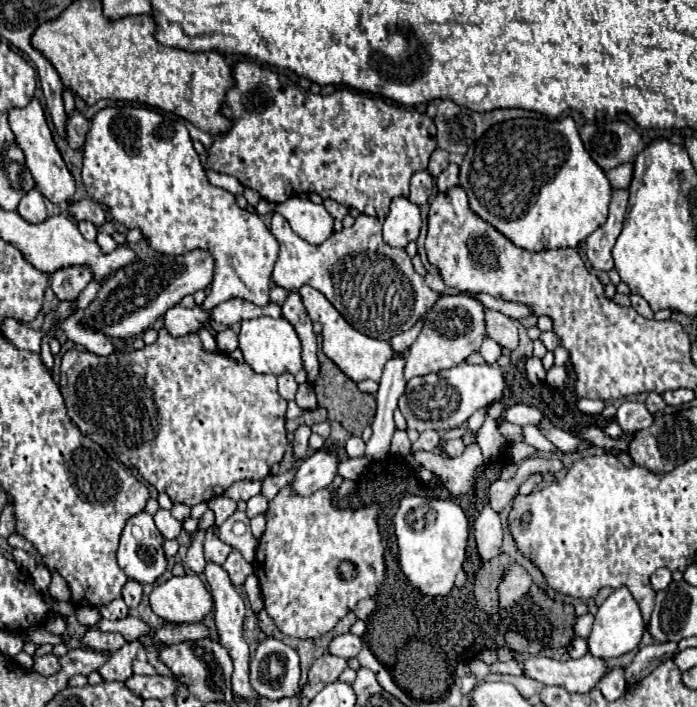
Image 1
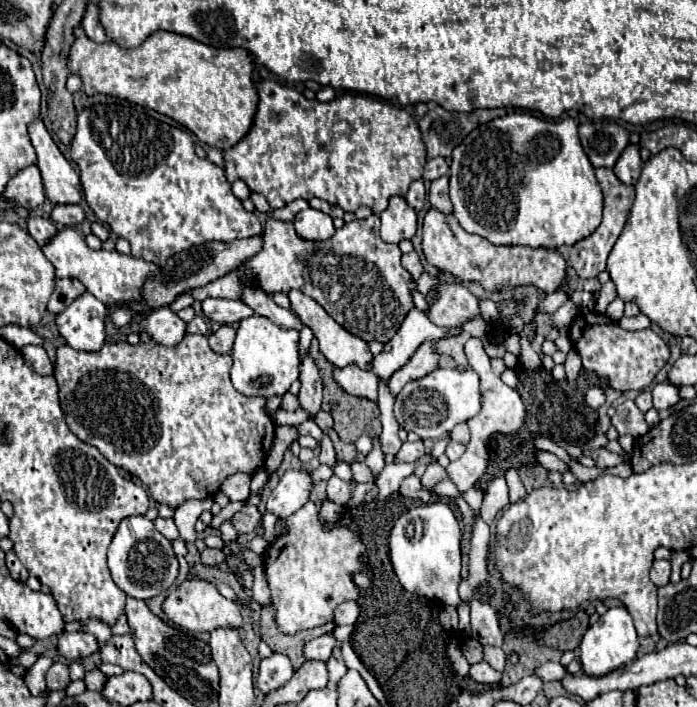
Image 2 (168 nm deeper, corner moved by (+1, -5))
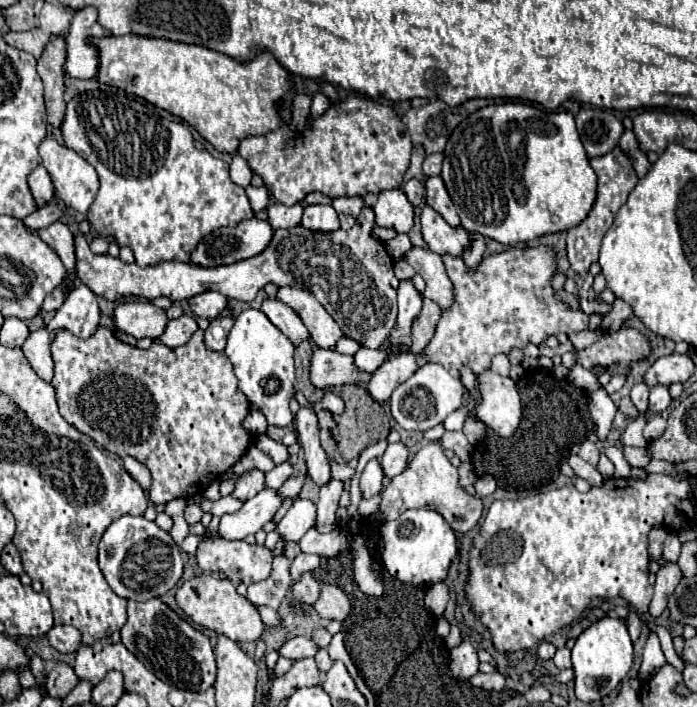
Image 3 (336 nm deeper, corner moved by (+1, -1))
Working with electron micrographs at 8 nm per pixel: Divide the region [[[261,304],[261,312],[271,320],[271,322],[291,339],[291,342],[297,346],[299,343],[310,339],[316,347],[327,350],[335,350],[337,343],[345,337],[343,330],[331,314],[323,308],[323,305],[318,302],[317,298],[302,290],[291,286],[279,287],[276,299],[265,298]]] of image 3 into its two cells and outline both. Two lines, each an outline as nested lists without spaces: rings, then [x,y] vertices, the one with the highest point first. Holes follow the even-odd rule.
[[[291,286],[279,287],[276,299],[287,304],[301,317],[316,347],[333,351],[345,337],[339,324],[311,292]]]
[[[265,298],[261,304],[261,312],[271,320],[271,322],[291,339],[297,346],[299,343],[310,339],[309,332],[301,317],[287,304],[277,299]]]

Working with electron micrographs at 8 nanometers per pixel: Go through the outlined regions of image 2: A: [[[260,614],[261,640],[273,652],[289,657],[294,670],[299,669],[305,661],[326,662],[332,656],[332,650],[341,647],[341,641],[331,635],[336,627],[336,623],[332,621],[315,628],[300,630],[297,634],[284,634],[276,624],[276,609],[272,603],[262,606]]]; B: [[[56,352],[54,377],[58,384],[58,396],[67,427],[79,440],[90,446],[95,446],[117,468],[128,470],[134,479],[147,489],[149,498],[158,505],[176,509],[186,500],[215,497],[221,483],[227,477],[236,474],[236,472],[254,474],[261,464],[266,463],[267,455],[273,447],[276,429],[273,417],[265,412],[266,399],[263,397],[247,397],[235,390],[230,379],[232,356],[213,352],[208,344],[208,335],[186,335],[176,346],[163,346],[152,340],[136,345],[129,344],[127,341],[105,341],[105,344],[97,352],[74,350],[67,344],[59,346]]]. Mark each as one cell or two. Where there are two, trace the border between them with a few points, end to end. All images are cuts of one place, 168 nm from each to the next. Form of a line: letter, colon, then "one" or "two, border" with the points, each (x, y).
A: two, border (330, 634), (327, 632), (317, 637), (312, 637), (302, 646), (303, 657), (306, 660)
B: one

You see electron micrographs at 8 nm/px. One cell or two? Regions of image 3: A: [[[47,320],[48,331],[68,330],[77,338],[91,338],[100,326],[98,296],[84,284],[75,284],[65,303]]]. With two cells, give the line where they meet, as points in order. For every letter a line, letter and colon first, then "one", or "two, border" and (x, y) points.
A: one

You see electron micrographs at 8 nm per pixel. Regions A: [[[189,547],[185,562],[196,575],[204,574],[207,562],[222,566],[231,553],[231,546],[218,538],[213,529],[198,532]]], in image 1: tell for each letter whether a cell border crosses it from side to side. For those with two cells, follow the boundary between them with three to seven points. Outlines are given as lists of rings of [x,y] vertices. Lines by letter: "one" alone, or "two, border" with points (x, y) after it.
A: two, border (205, 532), (202, 554), (207, 561)

